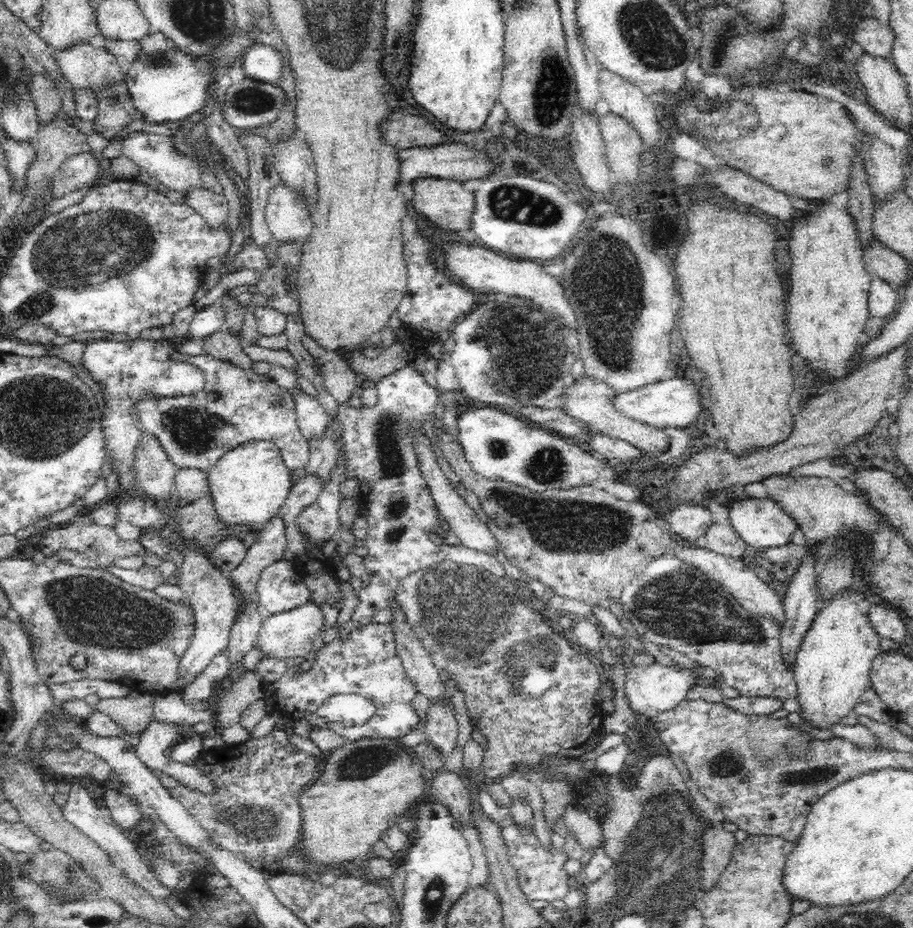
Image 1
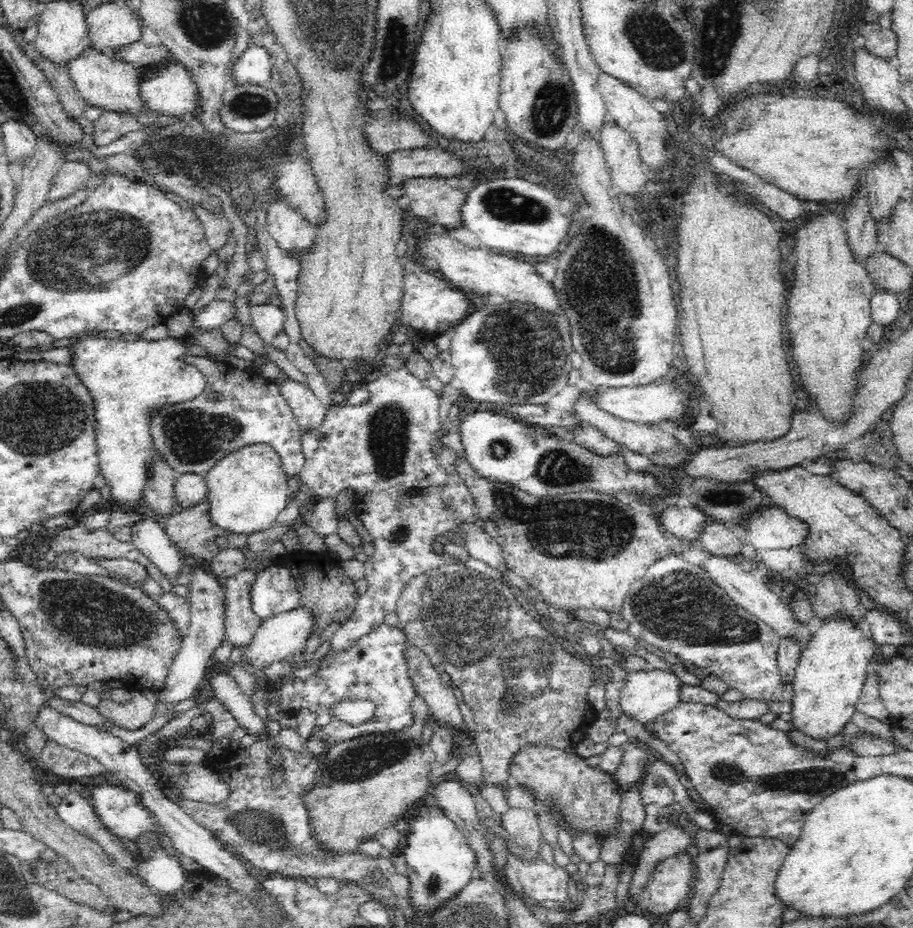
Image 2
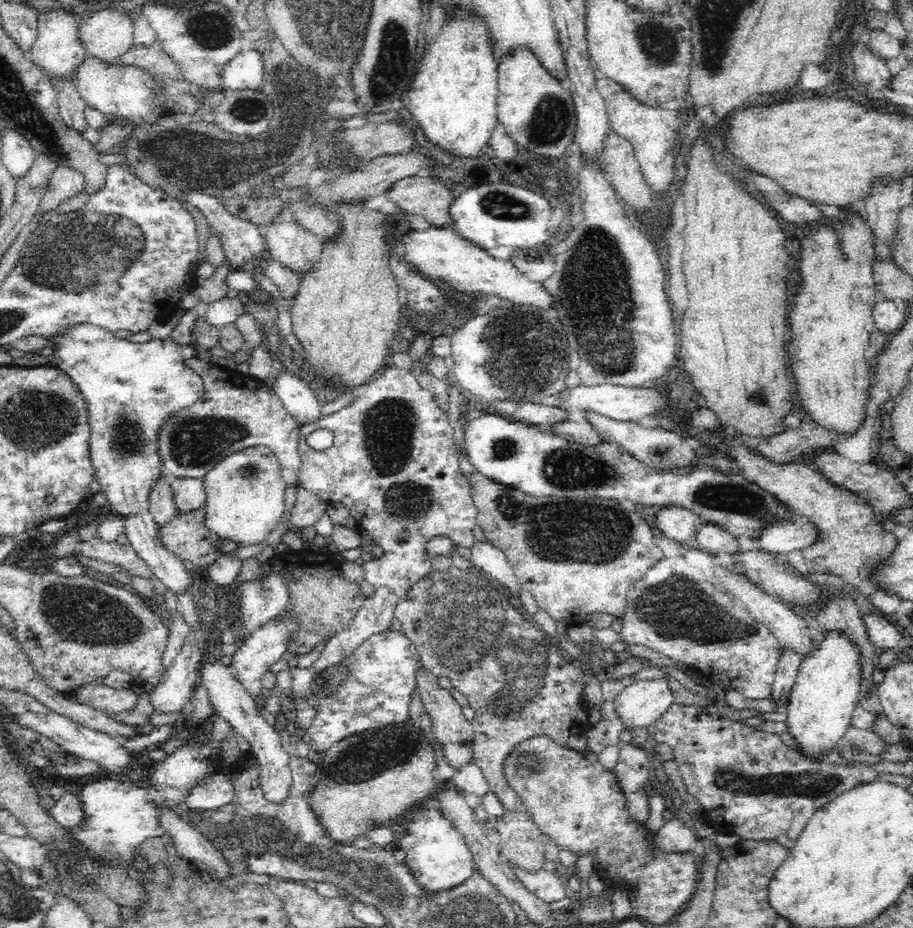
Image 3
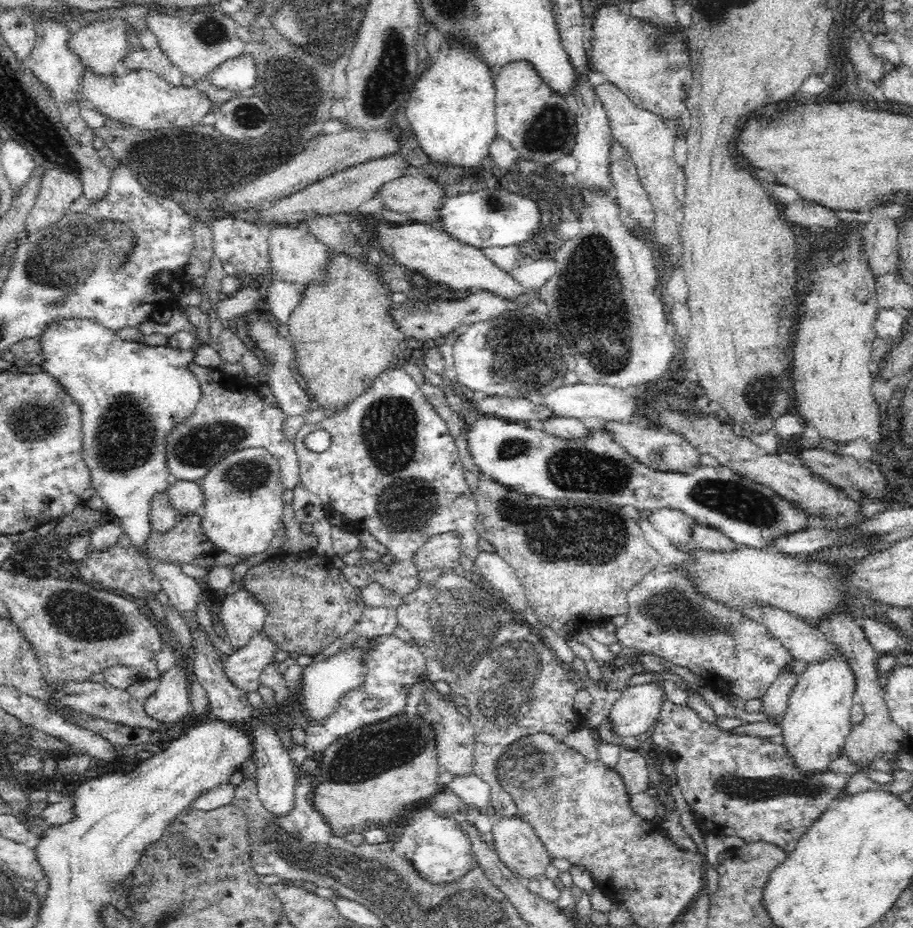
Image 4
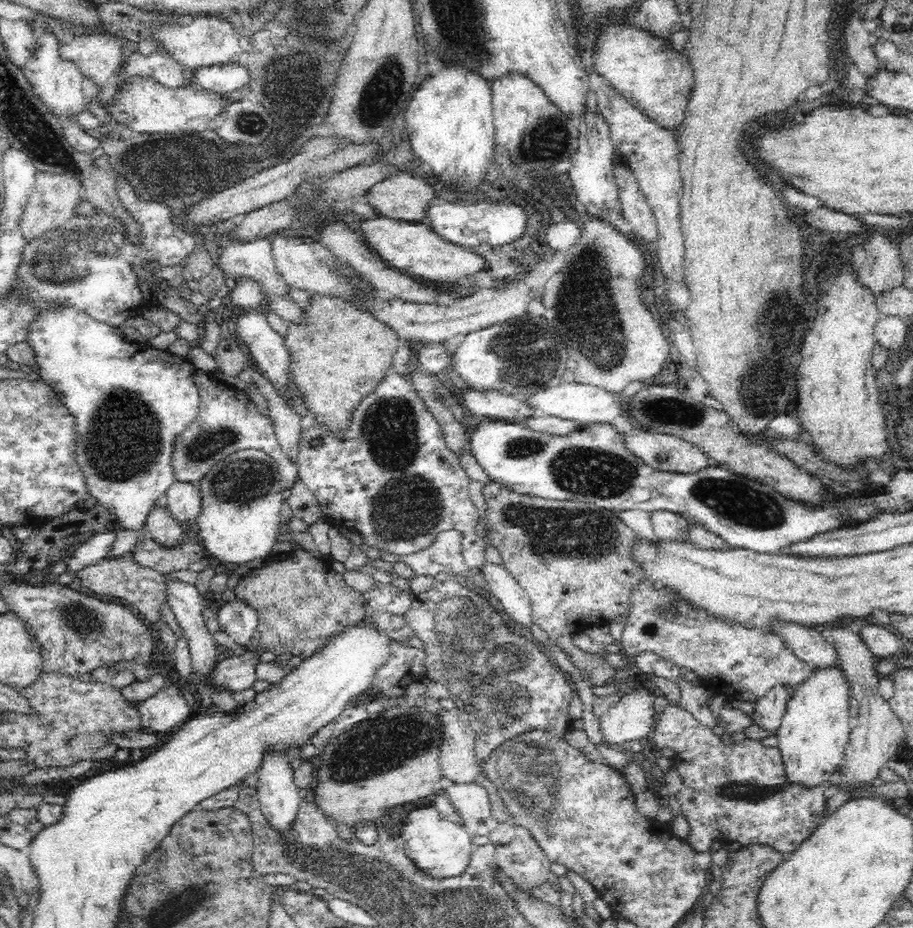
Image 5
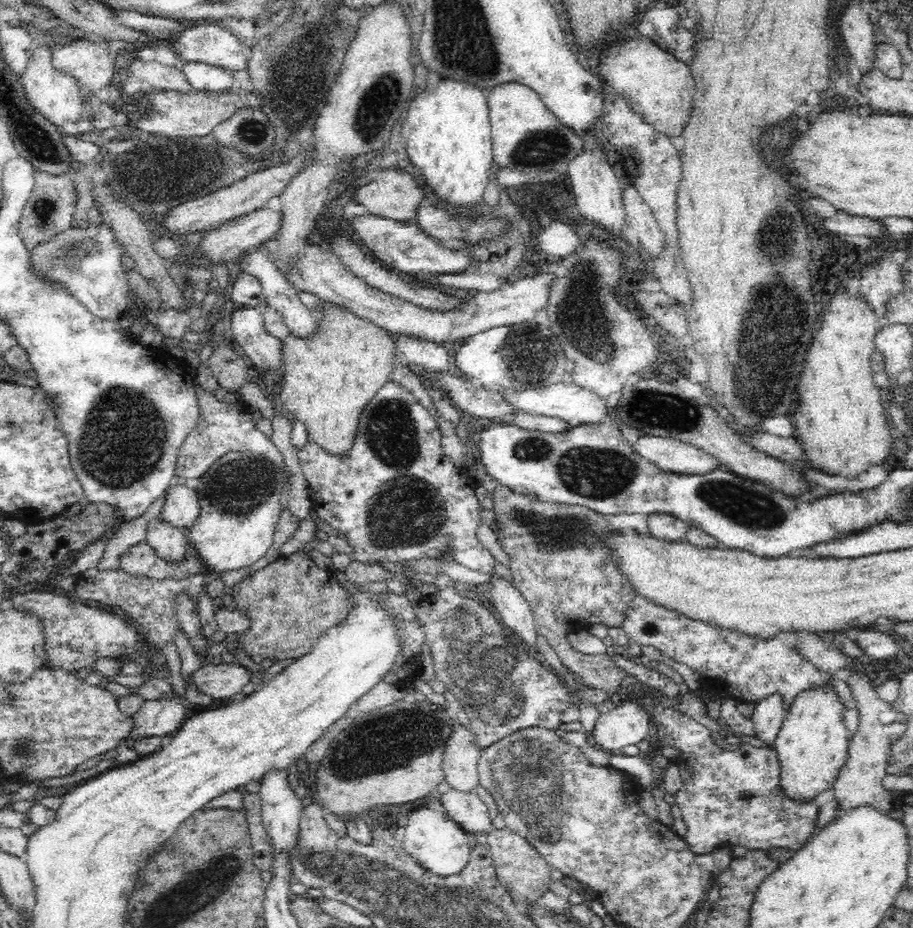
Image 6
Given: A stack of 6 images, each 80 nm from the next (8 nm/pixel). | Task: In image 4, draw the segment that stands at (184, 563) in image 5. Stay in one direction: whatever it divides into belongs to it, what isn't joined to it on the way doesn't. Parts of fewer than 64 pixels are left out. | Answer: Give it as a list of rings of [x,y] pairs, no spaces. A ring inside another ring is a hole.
[[[202,512],[180,516],[170,530],[154,531],[146,542],[146,553],[154,553],[172,563],[192,563],[208,569],[221,552],[202,531],[202,517]]]

